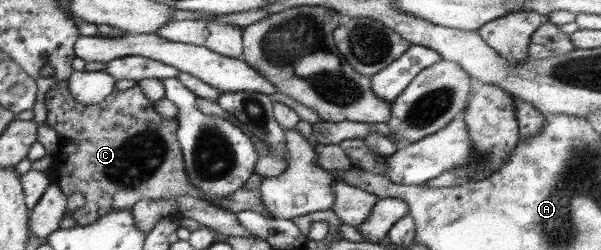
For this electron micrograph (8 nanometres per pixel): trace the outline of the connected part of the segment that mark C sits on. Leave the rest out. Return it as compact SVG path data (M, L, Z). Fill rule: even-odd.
M59 81L53 89L44 94L46 106L45 122L57 132L60 138L60 147L54 156L56 185L65 196L71 192L79 192L84 198L81 207L75 209L67 216L73 219L75 225L86 225L95 222L99 217L105 216L115 210L130 210L130 208L141 199L161 200L161 198L173 198L173 196L189 195L193 198L201 198L223 208L229 212L241 212L251 210L255 215L265 216L265 207L259 199L259 182L262 176L253 173L248 183L235 189L233 193L225 197L214 197L203 195L197 187L189 183L185 171L183 171L183 159L181 149L177 143L177 122L174 119L165 119L155 112L153 102L149 101L135 85L125 90L113 89L99 104L83 105L77 103L69 89L67 81Z

